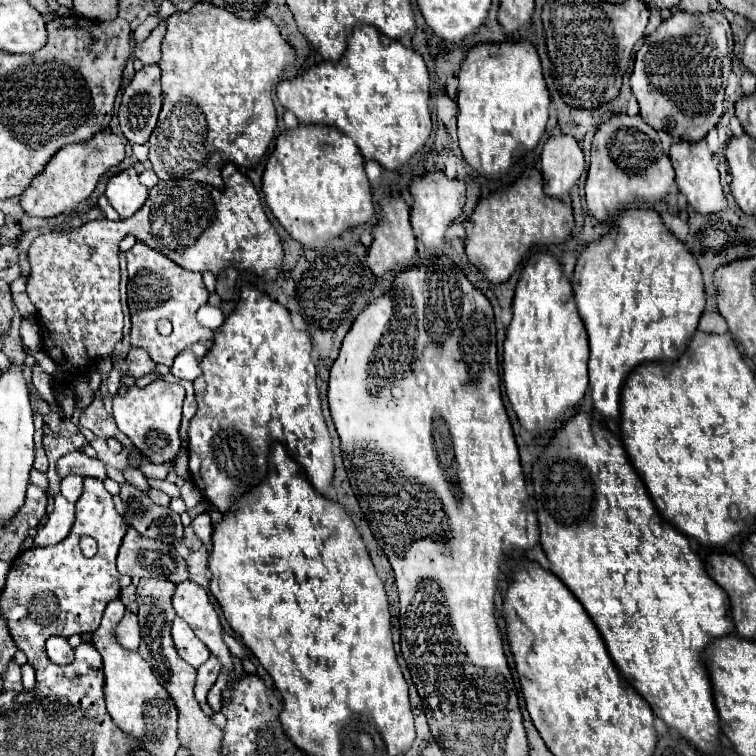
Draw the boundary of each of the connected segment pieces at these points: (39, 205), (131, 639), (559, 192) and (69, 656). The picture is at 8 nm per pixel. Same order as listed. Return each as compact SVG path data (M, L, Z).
M101 130L87 142L75 142L75 144L63 146L45 164L43 172L39 172L39 176L35 176L35 180L29 184L27 192L23 192L21 208L29 216L41 216L41 218L49 218L49 216L57 216L61 212L75 210L79 206L79 202L83 202L91 196L97 180L111 166L119 164L123 160L123 156L125 156L123 142L111 130Z
M125 610L125 616L119 622L119 626L115 630L115 636L117 636L117 640L121 642L123 648L127 648L127 650L137 650L139 648L139 640L141 640L139 624L137 624L137 616L131 610Z
M569 134L551 136L543 144L541 170L545 180L545 192L553 198L567 198L571 188L579 182L585 168L583 150Z
M53 636L47 640L47 656L55 664L71 664L73 662L73 648L61 636Z

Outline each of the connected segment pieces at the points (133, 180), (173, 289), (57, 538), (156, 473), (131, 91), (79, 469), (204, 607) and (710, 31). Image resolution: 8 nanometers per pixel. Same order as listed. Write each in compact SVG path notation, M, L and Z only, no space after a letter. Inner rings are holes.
M127 168L109 178L105 196L121 218L131 218L147 200L147 188L139 182L137 170Z
M137 242L131 250L127 250L125 256L129 270L127 296L129 296L129 310L133 322L131 328L133 348L143 348L149 352L153 362L171 366L175 356L187 346L193 346L199 340L213 340L213 330L203 328L195 318L197 310L203 304L207 304L207 296L209 296L199 272L187 272L185 268L179 268L173 260L169 260L161 252L147 248L147 244L143 246L143 242ZM159 318L169 318L173 322L173 332L169 338L157 332Z
M57 494L55 496L55 510L49 514L43 530L37 532L37 538L33 540L33 544L35 546L59 544L69 534L73 522L75 522L75 504L67 502L61 494Z
M147 462L147 464L143 464L141 466L141 472L147 476L147 478L165 478L167 476L167 472L169 472L169 466L171 464L161 464L161 466L153 466L151 462Z
M143 66L133 82L123 90L119 124L129 144L145 144L161 112L161 74L159 66Z
M69 452L63 458L59 458L57 462L57 474L61 478L71 476L71 474L79 474L83 478L91 476L97 480L105 480L105 464L101 460L93 460L89 456L85 456L83 452Z
M191 580L177 584L177 590L173 594L173 608L175 608L177 616L181 616L193 628L197 638L203 640L203 644L207 644L209 652L219 656L221 664L231 670L229 682L235 680L237 676L233 672L231 652L221 638L221 624L219 624L215 608L209 602L207 590Z
M675 10L671 18L663 20L661 26L639 44L635 54L635 68L631 74L631 90L639 102L641 118L655 130L665 130L673 140L697 142L719 122L723 114L723 96L727 78L733 70L733 34L727 18L721 12L689 14Z

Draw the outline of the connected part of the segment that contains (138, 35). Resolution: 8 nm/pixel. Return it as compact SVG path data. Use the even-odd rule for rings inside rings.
M151 14L151 16L135 30L135 42L143 42L143 40L151 34L153 28L155 28L155 14Z

